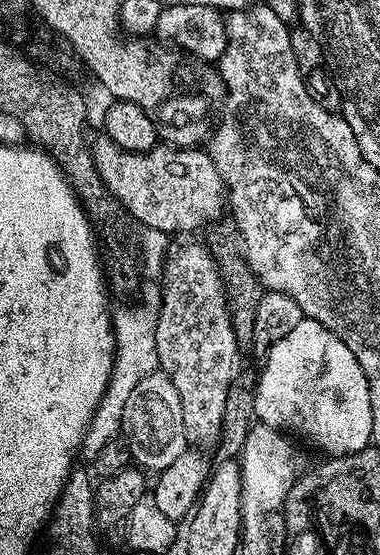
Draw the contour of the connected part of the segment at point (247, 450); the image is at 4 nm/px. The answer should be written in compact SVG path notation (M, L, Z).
M255 423L248 431L245 439L243 452L237 460L241 467L241 519L259 516L259 521L269 521L272 515L278 514L287 504L293 487L298 483L301 476L299 469L299 453L295 450L296 442L290 436L284 435L280 430L269 427L262 423Z

